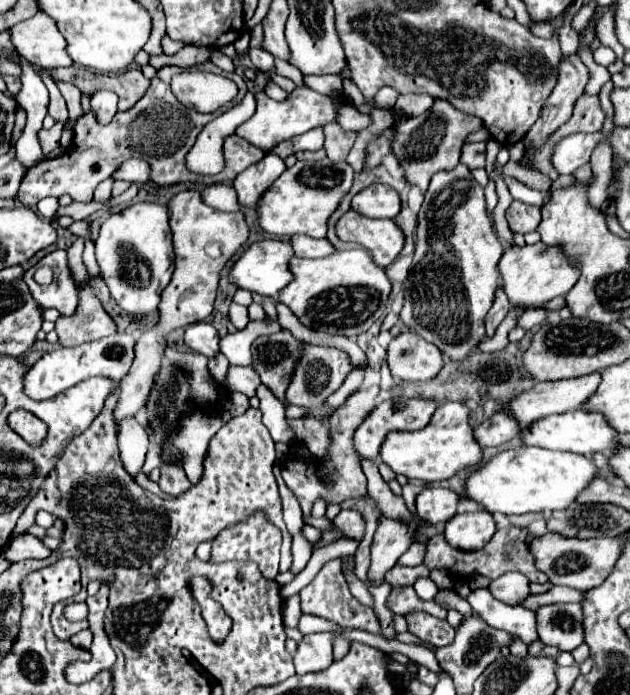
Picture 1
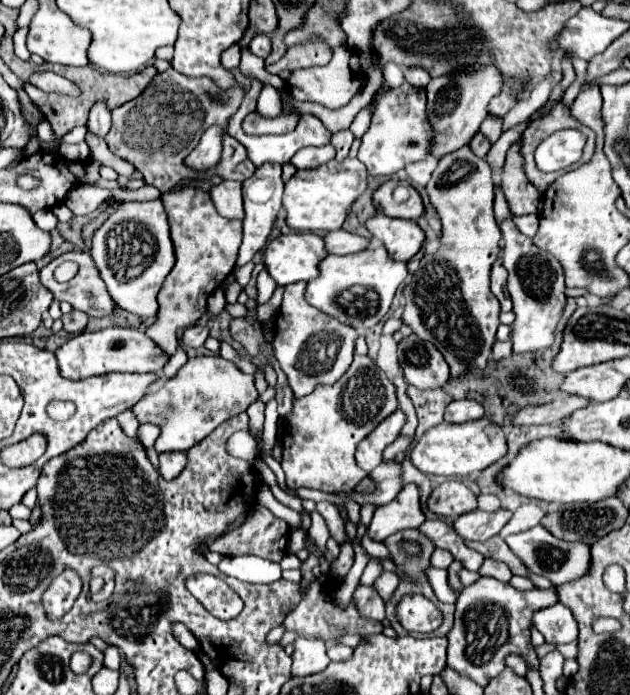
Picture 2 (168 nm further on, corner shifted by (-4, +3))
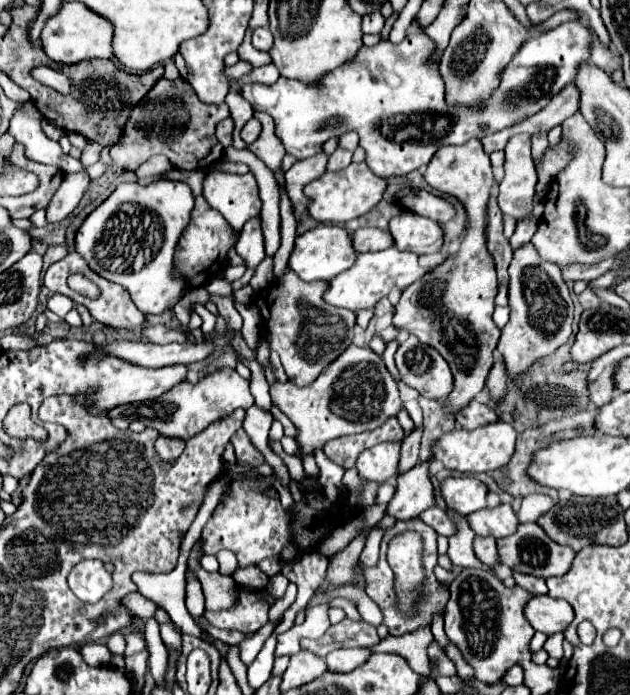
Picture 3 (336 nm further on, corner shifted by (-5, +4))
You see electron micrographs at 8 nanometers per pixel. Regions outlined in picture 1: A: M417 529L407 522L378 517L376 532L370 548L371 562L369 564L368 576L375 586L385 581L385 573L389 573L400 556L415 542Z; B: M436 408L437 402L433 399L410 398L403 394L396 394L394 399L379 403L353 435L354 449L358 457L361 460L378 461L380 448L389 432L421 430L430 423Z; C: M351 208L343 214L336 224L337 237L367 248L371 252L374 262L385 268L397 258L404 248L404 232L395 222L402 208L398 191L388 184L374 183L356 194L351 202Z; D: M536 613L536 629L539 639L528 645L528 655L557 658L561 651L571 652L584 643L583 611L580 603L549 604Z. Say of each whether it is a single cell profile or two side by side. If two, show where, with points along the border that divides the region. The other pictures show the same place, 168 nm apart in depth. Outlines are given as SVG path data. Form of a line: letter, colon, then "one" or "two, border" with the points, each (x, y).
A: one
B: one
C: two, border (352, 209), (369, 217), (394, 219)
D: two, border (539, 638), (544, 643), (554, 646), (560, 651)

